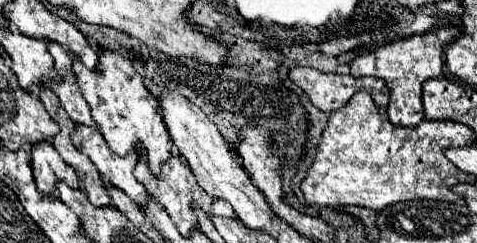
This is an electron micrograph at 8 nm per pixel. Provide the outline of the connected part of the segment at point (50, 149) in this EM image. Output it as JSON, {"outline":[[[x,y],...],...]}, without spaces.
{"outline":[[[47,141],[31,149],[31,165],[33,165],[33,177],[37,183],[37,189],[39,193],[43,193],[43,197],[57,197],[55,189],[59,181],[71,185],[73,189],[83,189],[77,171],[71,165],[67,165],[59,157],[55,147]]]}

